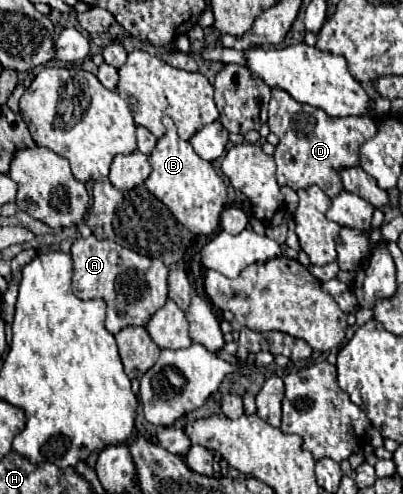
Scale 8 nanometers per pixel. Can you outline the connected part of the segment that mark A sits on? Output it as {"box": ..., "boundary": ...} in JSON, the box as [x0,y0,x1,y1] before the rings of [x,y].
{"box":[71,235,169,335],"boundary":[[[91,235],[87,239],[79,237],[71,247],[71,257],[73,257],[73,291],[75,291],[75,295],[79,299],[103,299],[107,303],[105,327],[111,335],[117,335],[121,329],[125,329],[129,325],[147,327],[151,315],[167,303],[169,269],[165,267],[165,263],[161,259],[143,257],[143,255],[139,255],[127,247],[121,247],[109,239],[99,241],[95,235]]]}

